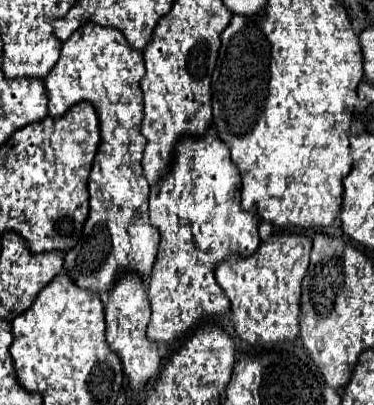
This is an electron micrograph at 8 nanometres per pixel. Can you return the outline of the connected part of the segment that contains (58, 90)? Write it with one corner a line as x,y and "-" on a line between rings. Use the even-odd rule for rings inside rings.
88,20
62,44
60,60
44,82
48,92
48,114
52,118
64,116
72,104
82,100
92,102
100,116
102,142
88,182
90,216
84,224
84,238
64,258
66,274
74,276
80,288
98,294
108,292
122,272
136,272
146,278
160,244
160,234
148,218
150,186
142,174
146,140
140,132
144,108
138,84
144,74
142,50
132,48
120,30
104,28

